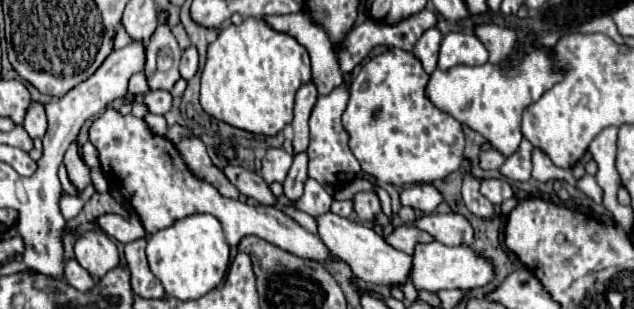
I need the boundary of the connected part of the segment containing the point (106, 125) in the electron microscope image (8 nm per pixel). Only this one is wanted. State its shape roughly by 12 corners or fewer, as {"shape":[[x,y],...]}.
{"shape":[[145,119],[91,123],[109,187],[149,235],[211,213],[229,245],[255,235],[303,259],[323,241],[281,209],[223,197]]}

